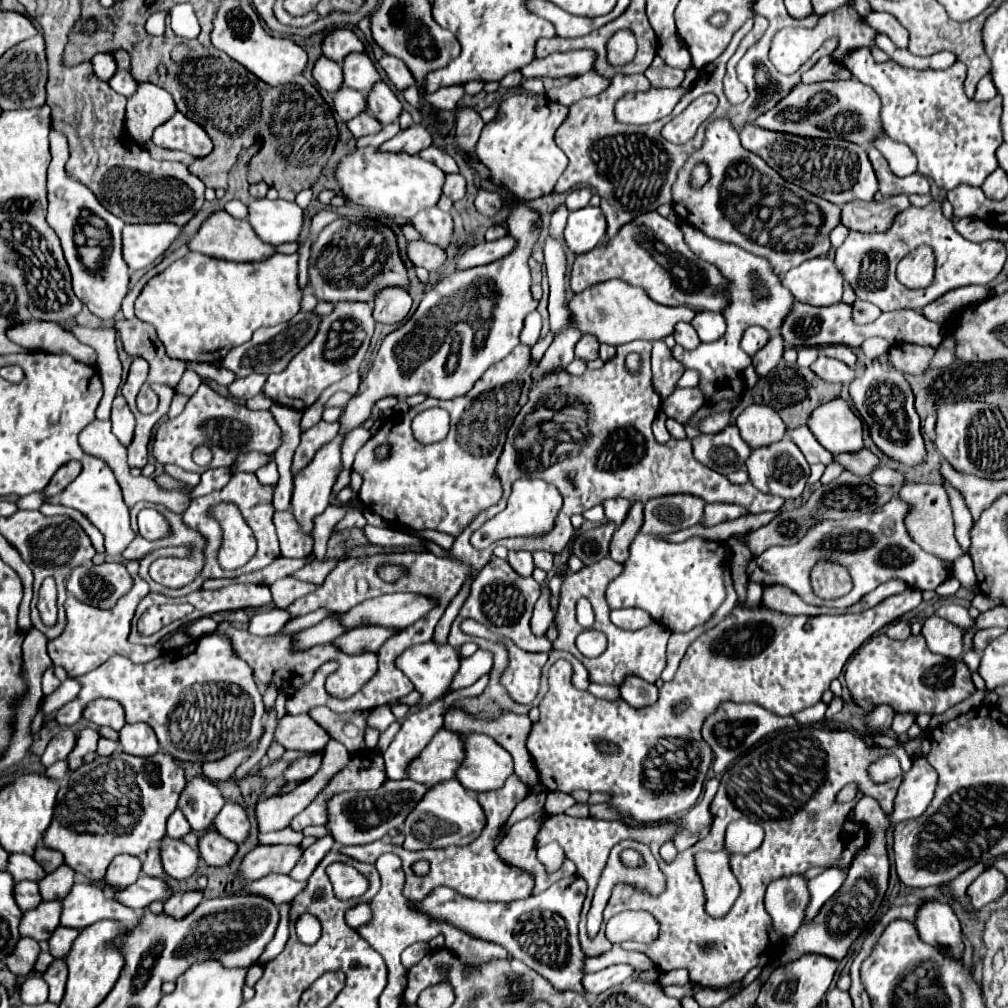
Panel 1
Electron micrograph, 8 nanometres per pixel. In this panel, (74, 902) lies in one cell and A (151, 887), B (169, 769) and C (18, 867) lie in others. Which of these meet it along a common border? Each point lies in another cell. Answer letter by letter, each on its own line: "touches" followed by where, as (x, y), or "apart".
A: touches (115, 898)
B: touches (87, 879)
C: apart

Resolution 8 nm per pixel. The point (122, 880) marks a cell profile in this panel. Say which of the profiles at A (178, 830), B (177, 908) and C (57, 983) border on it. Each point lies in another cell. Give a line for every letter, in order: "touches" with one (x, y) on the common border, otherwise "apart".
A: apart
B: apart
C: apart

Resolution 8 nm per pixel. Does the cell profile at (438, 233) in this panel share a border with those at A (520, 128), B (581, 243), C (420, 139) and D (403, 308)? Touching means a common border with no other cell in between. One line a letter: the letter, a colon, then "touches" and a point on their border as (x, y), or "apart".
A: apart
B: apart
C: apart
D: apart

